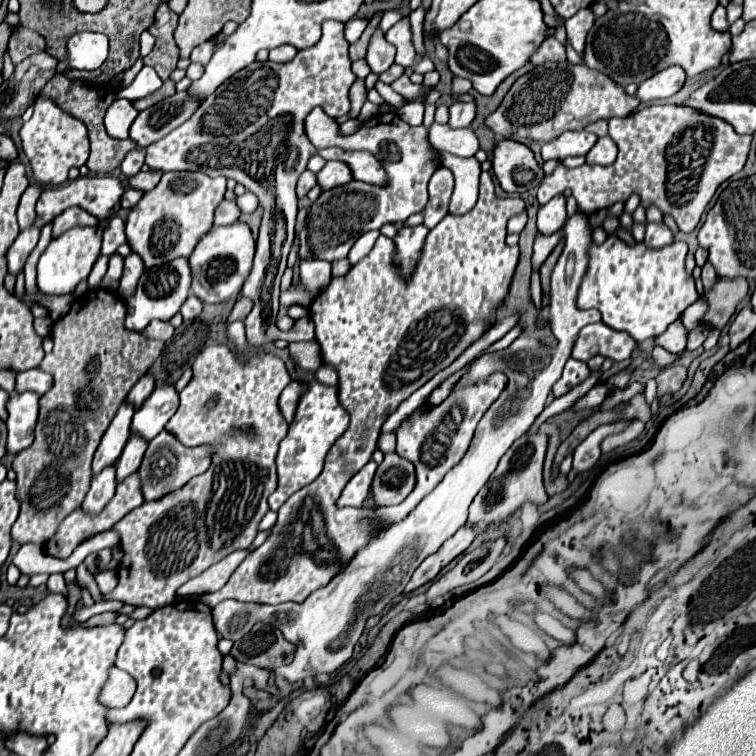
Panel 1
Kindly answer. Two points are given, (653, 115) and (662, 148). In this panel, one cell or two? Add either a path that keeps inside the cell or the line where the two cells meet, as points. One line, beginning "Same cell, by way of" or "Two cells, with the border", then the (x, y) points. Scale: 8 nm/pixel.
Same cell, by way of (654, 133)

